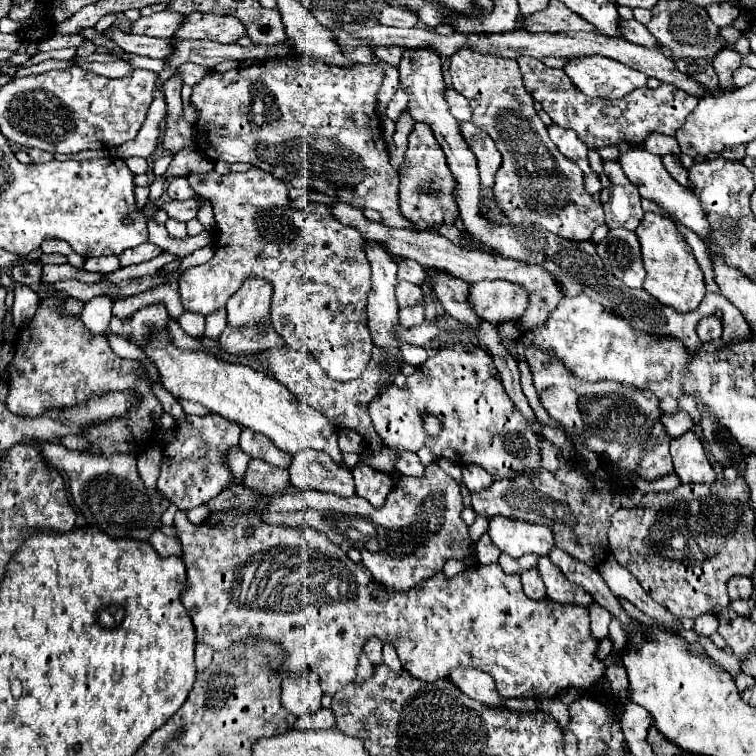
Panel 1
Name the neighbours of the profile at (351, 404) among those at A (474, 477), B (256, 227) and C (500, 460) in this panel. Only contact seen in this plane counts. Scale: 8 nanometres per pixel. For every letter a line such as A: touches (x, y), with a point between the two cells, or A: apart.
A: apart
B: touches (323, 369)
C: touches (372, 422)

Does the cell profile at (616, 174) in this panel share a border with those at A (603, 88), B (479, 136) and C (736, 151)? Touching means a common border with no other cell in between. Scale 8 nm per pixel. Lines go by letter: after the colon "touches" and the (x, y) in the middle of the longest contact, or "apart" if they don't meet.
A: apart
B: apart
C: apart

